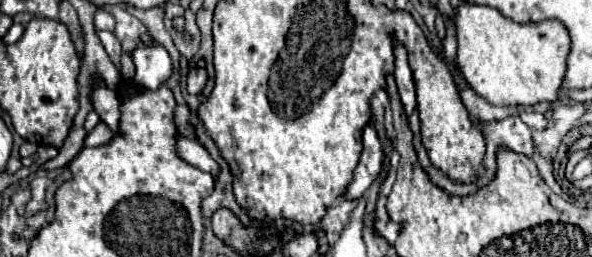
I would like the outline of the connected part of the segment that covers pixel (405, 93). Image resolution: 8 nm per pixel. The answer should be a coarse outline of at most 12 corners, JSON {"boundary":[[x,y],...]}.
{"boundary":[[395,45],[395,81],[403,111],[417,105],[413,75],[403,45]]}

